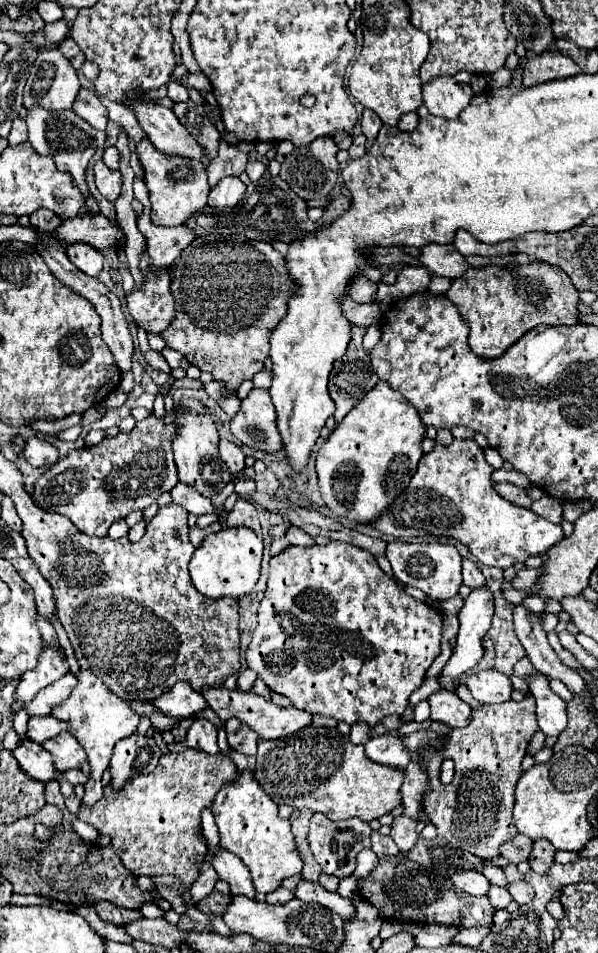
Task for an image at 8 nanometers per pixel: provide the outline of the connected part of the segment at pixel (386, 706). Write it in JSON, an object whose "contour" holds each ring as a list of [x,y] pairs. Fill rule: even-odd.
{"contour":[[[332,540],[326,546],[318,546],[318,544],[306,546],[306,548],[288,546],[278,556],[270,558],[268,588],[260,602],[258,626],[254,630],[250,646],[246,648],[246,664],[248,664],[248,668],[256,668],[258,678],[262,678],[270,690],[286,696],[296,708],[306,710],[310,714],[330,716],[330,718],[336,718],[338,722],[346,722],[350,726],[356,722],[366,722],[368,726],[374,728],[382,722],[382,718],[386,718],[390,714],[396,714],[396,716],[404,714],[404,710],[408,708],[408,696],[416,688],[420,688],[420,684],[424,682],[426,670],[430,668],[434,658],[440,654],[442,628],[444,628],[444,616],[440,614],[440,610],[434,606],[428,606],[424,602],[418,602],[412,596],[408,596],[404,590],[400,590],[398,584],[378,566],[378,560],[372,554],[368,554],[366,550],[360,550],[358,546],[352,546],[352,544],[340,542],[340,540]]]}

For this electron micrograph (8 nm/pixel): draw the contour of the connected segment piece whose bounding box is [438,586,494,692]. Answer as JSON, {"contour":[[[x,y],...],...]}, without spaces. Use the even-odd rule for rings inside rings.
{"contour":[[[482,586],[482,588],[476,588],[472,590],[472,594],[464,600],[464,606],[462,610],[458,612],[458,620],[460,620],[460,630],[456,634],[456,646],[452,650],[452,656],[448,660],[448,664],[442,668],[438,680],[440,680],[440,686],[444,690],[450,690],[450,692],[456,692],[458,688],[458,678],[462,678],[468,670],[472,670],[482,658],[484,658],[484,644],[482,644],[482,638],[488,634],[490,630],[490,624],[492,624],[492,614],[494,614],[494,598],[492,598],[492,592]]]}

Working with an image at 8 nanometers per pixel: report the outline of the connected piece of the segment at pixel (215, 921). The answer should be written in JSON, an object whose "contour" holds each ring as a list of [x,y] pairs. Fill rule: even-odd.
{"contour":[[[208,913],[207,917],[210,920],[213,929],[217,933],[219,933],[223,936],[226,936],[226,937],[229,937],[232,935],[230,929],[228,928],[228,926],[226,926],[226,924],[224,923],[224,921],[220,915],[217,915],[214,913]]]}

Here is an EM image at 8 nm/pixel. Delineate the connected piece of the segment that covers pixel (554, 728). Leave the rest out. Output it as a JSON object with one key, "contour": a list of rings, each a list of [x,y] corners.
{"contour":[[[542,672],[530,674],[524,680],[528,684],[528,692],[536,698],[536,716],[540,730],[546,736],[558,736],[566,728],[566,702],[550,690],[550,678]]]}

